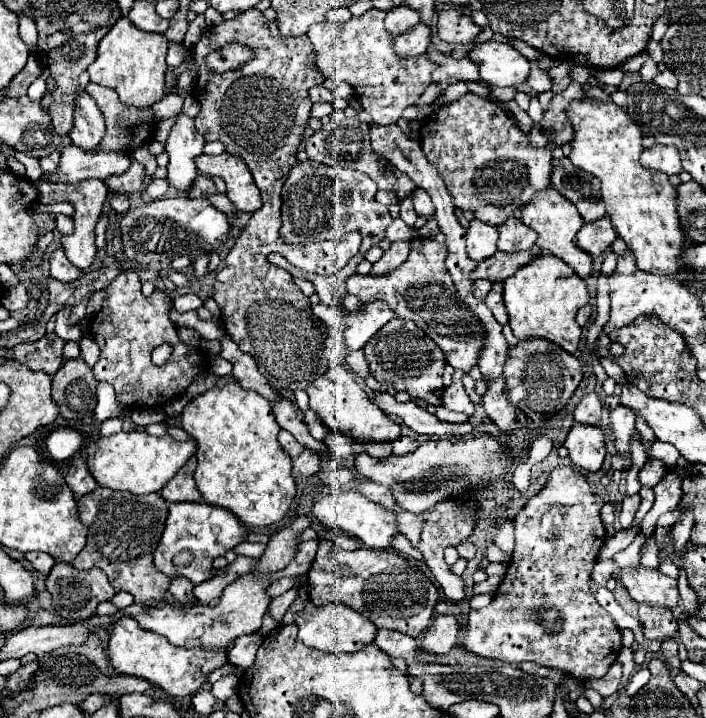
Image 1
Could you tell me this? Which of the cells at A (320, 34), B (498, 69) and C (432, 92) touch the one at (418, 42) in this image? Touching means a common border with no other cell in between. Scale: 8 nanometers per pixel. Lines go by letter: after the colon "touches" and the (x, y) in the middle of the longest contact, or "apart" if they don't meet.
A: touches (402, 58)
B: apart
C: apart

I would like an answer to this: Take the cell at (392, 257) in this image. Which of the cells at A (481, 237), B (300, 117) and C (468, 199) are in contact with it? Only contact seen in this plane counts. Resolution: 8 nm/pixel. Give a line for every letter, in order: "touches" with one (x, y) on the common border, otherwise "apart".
A: apart
B: apart
C: apart

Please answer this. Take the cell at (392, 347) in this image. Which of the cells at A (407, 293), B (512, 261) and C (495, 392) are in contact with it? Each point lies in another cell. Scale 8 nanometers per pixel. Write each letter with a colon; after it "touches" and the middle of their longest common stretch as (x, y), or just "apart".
A: touches (424, 334)
B: apart
C: apart

